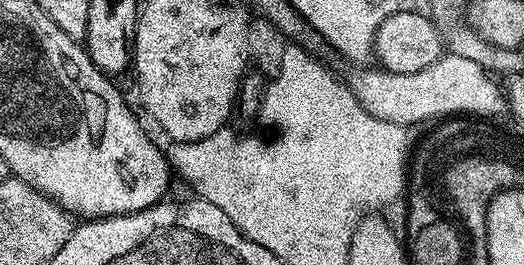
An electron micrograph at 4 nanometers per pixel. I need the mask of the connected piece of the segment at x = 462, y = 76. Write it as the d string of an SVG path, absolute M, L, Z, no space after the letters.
M442 54L431 66L427 66L418 72L411 74L395 74L377 68L361 68L353 77L348 77L347 83L350 90L355 94L359 106L367 110L375 118L383 118L387 122L395 122L406 126L414 126L420 120L436 121L438 118L448 117L478 117L496 118L505 116L507 105L505 94L500 83L492 80L490 73L479 62L452 54Z

